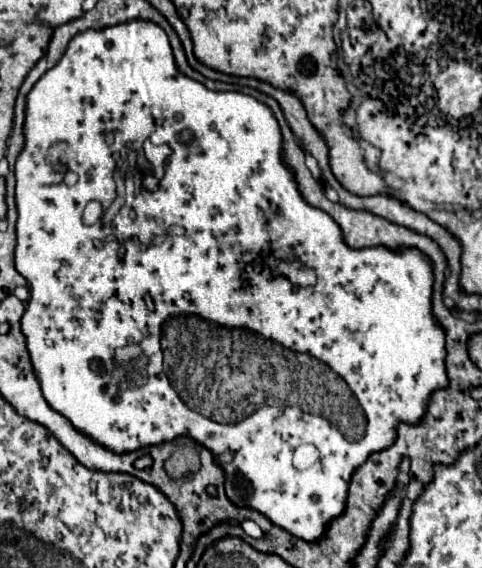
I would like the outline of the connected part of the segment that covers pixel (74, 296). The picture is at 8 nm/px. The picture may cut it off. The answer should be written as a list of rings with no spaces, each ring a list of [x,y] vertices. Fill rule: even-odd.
[[[130,21],[130,23],[122,23],[122,25],[114,25],[114,27],[106,27],[106,29],[100,29],[100,31],[94,31],[94,29],[88,29],[88,31],[82,31],[82,33],[78,33],[78,35],[76,35],[76,37],[74,37],[74,39],[72,39],[72,41],[70,41],[70,43],[68,43],[68,49],[66,49],[66,53],[64,53],[64,57],[62,57],[62,59],[60,59],[60,61],[58,61],[58,65],[56,65],[56,67],[52,67],[52,69],[50,69],[50,71],[46,71],[46,73],[44,73],[44,75],[42,75],[42,77],[40,77],[40,81],[38,81],[38,83],[36,83],[36,85],[34,85],[34,87],[32,87],[32,91],[30,91],[30,93],[28,93],[28,103],[26,103],[26,123],[24,123],[24,135],[26,135],[26,147],[24,147],[24,151],[22,151],[22,153],[20,153],[20,157],[18,157],[18,161],[16,161],[16,207],[18,207],[18,223],[16,223],[16,233],[18,233],[18,245],[16,245],[16,269],[18,269],[18,273],[20,273],[20,275],[22,275],[22,277],[26,277],[26,279],[28,279],[28,287],[30,287],[30,299],[28,299],[28,305],[26,305],[26,313],[24,313],[24,317],[22,317],[22,333],[24,333],[24,335],[28,335],[28,351],[30,351],[30,359],[32,359],[32,365],[34,365],[34,371],[36,371],[36,377],[38,377],[38,381],[40,381],[40,387],[42,387],[42,391],[44,391],[44,399],[46,399],[46,401],[48,401],[48,405],[50,405],[50,407],[52,407],[52,409],[56,409],[56,411],[58,411],[58,413],[62,413],[62,415],[64,415],[64,417],[68,417],[68,419],[70,419],[70,421],[72,421],[72,425],[74,425],[74,427],[76,427],[76,429],[78,429],[78,431],[82,431],[82,433],[84,433],[84,435],[88,435],[88,437],[92,437],[92,439],[94,439],[94,441],[96,441],[96,443],[100,443],[100,445],[104,445],[104,447],[108,447],[108,449],[112,449],[112,451],[116,451],[116,453],[130,453],[130,451],[136,451],[136,449],[140,449],[140,447],[148,447],[148,445],[158,445],[158,443],[164,443],[164,441],[172,441],[172,439],[174,439],[174,437],[180,437],[180,435],[188,435],[188,437],[192,437],[192,439],[196,439],[196,441],[198,441],[198,443],[202,443],[202,445],[204,445],[204,447],[208,447],[208,449],[210,449],[210,451],[212,451],[212,455],[214,455],[214,457],[216,457],[216,463],[218,463],[218,465],[222,465],[222,467],[224,467],[224,471],[226,471],[226,495],[228,495],[228,499],[230,499],[230,501],[232,501],[232,503],[234,503],[234,505],[238,505],[238,507],[252,507],[252,509],[256,509],[256,511],[260,511],[260,513],[262,513],[262,515],[266,515],[266,517],[268,517],[268,519],[270,519],[270,521],[272,521],[272,523],[274,523],[274,525],[278,525],[278,527],[282,527],[282,529],[286,529],[286,531],[288,531],[288,533],[292,533],[292,535],[294,535],[294,537],[300,537],[300,539],[304,539],[304,541],[318,541],[318,539],[320,539],[320,537],[322,537],[322,535],[324,535],[324,529],[326,529],[326,525],[328,525],[328,523],[330,523],[330,521],[332,521],[332,519],[334,519],[334,517],[338,517],[338,515],[340,515],[340,513],[342,513],[342,511],[344,511],[344,505],[346,505],[346,491],[348,491],[348,481],[350,481],[350,477],[352,477],[352,473],[354,473],[354,471],[356,471],[356,467],[358,467],[358,465],[362,465],[362,463],[364,463],[364,461],[366,461],[366,459],[368,459],[368,455],[370,455],[370,453],[374,453],[374,451],[380,451],[380,449],[386,449],[386,447],[388,447],[388,445],[392,445],[392,441],[394,441],[394,437],[396,437],[396,425],[398,425],[398,423],[400,423],[400,421],[404,421],[404,423],[418,423],[418,421],[420,421],[420,419],[422,419],[422,417],[420,417],[420,415],[424,415],[424,405],[426,405],[426,401],[428,401],[428,399],[430,399],[430,397],[428,397],[428,395],[430,395],[430,393],[432,393],[432,391],[436,391],[436,389],[442,389],[442,387],[446,387],[446,385],[448,385],[448,377],[446,377],[446,369],[444,369],[444,359],[446,359],[446,349],[444,349],[444,333],[442,333],[442,331],[440,331],[440,325],[438,325],[438,323],[436,323],[436,321],[434,321],[434,317],[432,317],[432,311],[430,311],[430,309],[432,309],[432,307],[430,307],[430,297],[432,297],[432,265],[430,265],[430,261],[428,261],[428,259],[426,259],[426,257],[424,257],[424,255],[422,255],[422,253],[420,253],[420,251],[418,251],[418,249],[398,249],[398,251],[388,251],[388,249],[384,249],[384,247],[368,247],[368,249],[350,249],[350,247],[348,247],[348,245],[346,245],[346,243],[344,243],[344,239],[342,239],[342,231],[340,231],[340,227],[338,227],[338,225],[336,225],[336,221],[334,221],[334,219],[332,219],[332,217],[330,217],[330,215],[328,215],[328,213],[324,213],[324,211],[322,211],[322,209],[316,209],[316,207],[312,207],[312,205],[308,205],[308,203],[306,203],[306,201],[304,201],[304,199],[302,199],[302,197],[300,197],[300,191],[298,191],[298,187],[296,187],[296,181],[294,181],[294,173],[292,173],[292,171],[290,171],[290,169],[288,169],[288,167],[286,167],[286,165],[284,165],[284,163],[282,163],[282,133],[280,133],[280,127],[278,127],[278,121],[276,121],[276,119],[274,119],[274,115],[272,115],[272,111],[270,111],[270,107],[266,107],[266,105],[264,105],[264,103],[260,103],[260,101],[256,101],[256,99],[254,99],[254,97],[250,97],[250,95],[244,95],[244,93],[238,93],[238,91],[210,91],[210,89],[208,89],[208,87],[204,87],[204,85],[200,85],[200,83],[198,83],[198,81],[192,81],[192,79],[188,79],[188,77],[184,77],[184,75],[182,75],[182,73],[180,73],[180,81],[178,81],[178,69],[176,69],[176,63],[174,63],[174,57],[172,57],[172,47],[170,47],[170,43],[168,43],[168,37],[166,37],[166,33],[164,33],[164,29],[162,29],[162,27],[158,27],[158,25],[156,25],[156,23],[150,23],[150,21]],[[108,133],[112,133],[112,134],[113,134],[113,135],[114,135],[114,142],[113,142],[113,144],[112,144],[112,147],[113,147],[113,149],[115,149],[115,150],[116,150],[116,151],[117,151],[117,152],[119,152],[119,153],[120,153],[120,155],[121,155],[121,158],[122,158],[122,159],[123,159],[123,161],[124,161],[124,162],[125,162],[125,160],[126,160],[126,155],[127,155],[127,153],[128,153],[128,148],[127,148],[127,144],[128,144],[128,143],[132,143],[132,142],[131,142],[131,141],[132,141],[132,138],[134,138],[134,136],[133,136],[133,135],[140,135],[140,138],[143,138],[143,142],[144,142],[144,141],[145,141],[145,140],[146,140],[146,139],[148,139],[148,138],[149,138],[149,137],[150,137],[150,136],[151,136],[151,133],[152,133],[152,137],[154,137],[154,135],[156,135],[156,137],[158,137],[158,143],[168,143],[168,145],[170,145],[170,149],[172,149],[172,155],[170,155],[170,157],[168,157],[168,159],[166,159],[166,175],[164,175],[164,177],[162,177],[162,181],[160,181],[160,183],[158,183],[158,189],[156,189],[156,191],[146,191],[146,189],[140,189],[140,193],[138,193],[138,195],[134,195],[134,199],[132,199],[132,203],[130,203],[130,209],[132,209],[132,213],[134,213],[134,219],[132,219],[132,225],[134,225],[134,231],[132,231],[132,233],[128,233],[128,235],[126,235],[126,237],[124,237],[124,235],[118,235],[118,233],[114,233],[114,231],[112,231],[112,233],[110,233],[110,229],[108,229],[108,223],[106,223],[106,225],[102,225],[102,223],[100,223],[100,229],[98,229],[98,223],[96,223],[96,225],[92,225],[92,227],[86,227],[86,225],[84,225],[84,223],[82,223],[82,213],[84,213],[84,207],[86,207],[86,203],[88,203],[88,201],[92,201],[92,199],[96,199],[96,201],[100,201],[100,203],[102,203],[102,207],[108,207],[108,209],[110,209],[110,207],[114,207],[114,205],[116,205],[116,201],[114,201],[114,199],[116,199],[116,183],[114,183],[114,169],[116,169],[116,161],[114,161],[114,157],[112,157],[112,147],[110,147],[110,145],[108,145],[108,143],[106,143],[106,135],[108,135]],[[56,163],[62,163],[62,167],[66,167],[66,169],[74,169],[74,171],[76,171],[76,175],[78,175],[78,181],[76,181],[76,185],[72,185],[72,187],[70,187],[70,185],[66,185],[66,183],[64,183],[64,171],[58,171],[58,169],[56,169]],[[234,219],[248,219],[248,225],[246,225],[246,227],[248,227],[248,231],[246,231],[246,239],[254,239],[254,251],[256,251],[256,257],[257,257],[257,258],[256,258],[256,259],[255,259],[255,260],[254,260],[254,259],[252,259],[252,257],[250,257],[250,255],[248,255],[248,253],[244,253],[244,255],[242,255],[242,249],[240,249],[240,245],[234,245],[234,243],[208,243],[208,237],[220,237],[220,235],[234,235]],[[250,219],[266,219],[266,225],[262,225],[262,221],[260,221],[260,225],[256,225],[256,223],[254,223],[254,225],[250,225]],[[172,225],[182,225],[182,227],[184,227],[184,231],[186,231],[186,233],[184,233],[184,235],[176,235],[176,237],[170,237],[170,235],[168,235],[168,229],[170,229],[170,227],[172,227]],[[273,255],[274,255],[274,257],[278,257],[278,259],[280,259],[280,261],[281,261],[281,274],[275,274],[275,270],[270,270],[270,269],[271,269],[271,268],[273,268]],[[297,282],[306,282],[306,283],[304,283],[304,286],[305,286],[305,287],[306,287],[306,289],[298,289],[298,291],[292,291],[292,285],[293,285],[293,286],[296,286],[296,287],[297,287]],[[180,313],[194,313],[194,315],[198,315],[198,317],[204,317],[204,319],[210,319],[210,321],[214,321],[214,323],[220,323],[220,325],[226,325],[226,327],[246,327],[246,329],[252,329],[252,331],[256,331],[256,333],[260,333],[260,335],[262,335],[262,337],[266,337],[266,339],[272,339],[272,341],[276,341],[276,343],[280,343],[280,345],[284,345],[284,347],[288,347],[288,349],[292,349],[292,351],[302,351],[302,353],[310,353],[310,355],[312,355],[312,357],[316,357],[316,359],[318,359],[318,361],[324,361],[324,363],[328,363],[328,365],[330,365],[330,367],[332,367],[332,369],[334,369],[334,371],[336,371],[336,373],[338,373],[338,375],[340,375],[340,377],[342,377],[342,379],[344,379],[344,381],[345,381],[345,382],[346,382],[346,383],[347,383],[347,385],[348,385],[348,387],[349,387],[349,388],[350,388],[350,390],[351,390],[351,391],[352,391],[352,393],[353,393],[353,394],[354,394],[354,396],[355,396],[355,397],[356,397],[356,399],[357,399],[357,401],[358,401],[358,403],[359,403],[359,405],[360,405],[360,406],[361,406],[361,408],[362,408],[362,409],[364,409],[364,415],[366,415],[366,417],[368,417],[368,429],[366,429],[366,419],[364,419],[364,415],[354,415],[354,413],[356,413],[356,411],[354,411],[354,407],[356,407],[356,403],[354,403],[354,401],[352,401],[352,399],[340,399],[340,415],[338,415],[338,409],[334,409],[334,411],[336,411],[336,415],[334,415],[334,411],[328,411],[328,409],[326,409],[326,393],[324,393],[324,397],[316,397],[316,393],[304,393],[304,397],[312,397],[312,401],[316,401],[316,405],[312,405],[312,407],[310,407],[310,409],[308,409],[308,405],[306,405],[306,413],[304,413],[304,411],[302,411],[302,409],[288,409],[288,407],[268,407],[268,405],[264,405],[264,407],[262,407],[262,409],[258,409],[258,411],[256,411],[256,413],[254,413],[254,415],[252,415],[252,417],[246,417],[246,419],[244,419],[244,421],[240,421],[240,423],[236,423],[236,425],[216,425],[216,421],[206,421],[206,417],[200,417],[200,413],[192,413],[192,409],[188,409],[188,405],[184,405],[184,401],[180,401],[180,397],[176,397],[176,393],[172,393],[172,385],[168,385],[168,377],[164,377],[164,369],[162,369],[162,351],[160,351],[160,329],[162,329],[162,323],[164,323],[164,321],[166,321],[166,319],[170,319],[170,317],[174,317],[174,315],[180,315]],[[308,411],[312,411],[312,413],[314,413],[314,415],[322,415],[322,417],[326,417],[326,419],[328,419],[328,421],[330,421],[330,423],[332,423],[332,425],[334,425],[334,427],[336,427],[336,429],[334,429],[334,427],[332,427],[332,425],[330,425],[330,423],[328,423],[328,421],[324,421],[324,419],[322,419],[322,417],[312,417],[312,415],[308,415]],[[272,425],[276,425],[276,427],[278,427],[278,429],[276,429],[276,431],[272,431]],[[342,433],[344,433],[344,435],[362,435],[362,433],[364,433],[364,437],[360,437],[360,439],[354,439],[354,441],[350,441],[350,439],[346,439],[346,437],[344,437],[344,435],[342,435]],[[302,443],[312,443],[312,445],[316,445],[316,449],[318,449],[318,451],[320,451],[320,459],[318,459],[318,461],[316,461],[316,463],[314,463],[314,465],[312,465],[312,467],[310,467],[310,469],[304,469],[304,471],[298,471],[298,469],[294,469],[294,465],[292,465],[292,451],[294,451],[294,449],[296,449],[296,447],[298,447],[298,445],[302,445]]]

